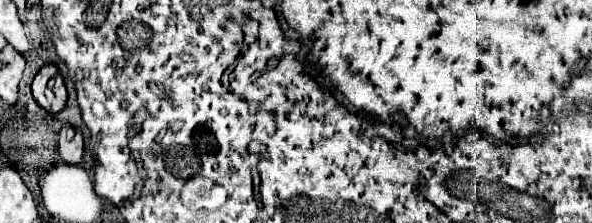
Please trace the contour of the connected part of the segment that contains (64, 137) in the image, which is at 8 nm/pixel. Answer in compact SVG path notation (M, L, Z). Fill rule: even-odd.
M71 125L61 127L59 133L59 153L67 163L81 163L83 159L83 135Z

